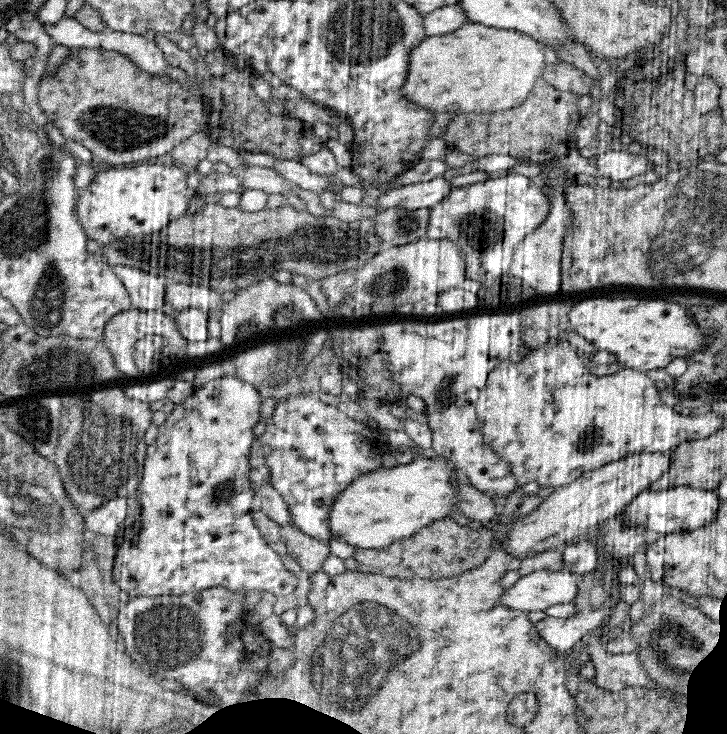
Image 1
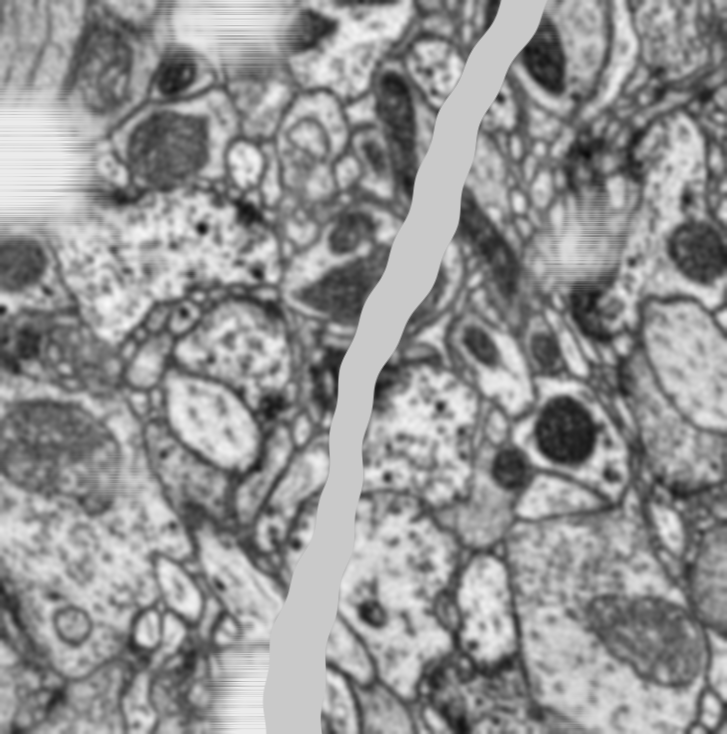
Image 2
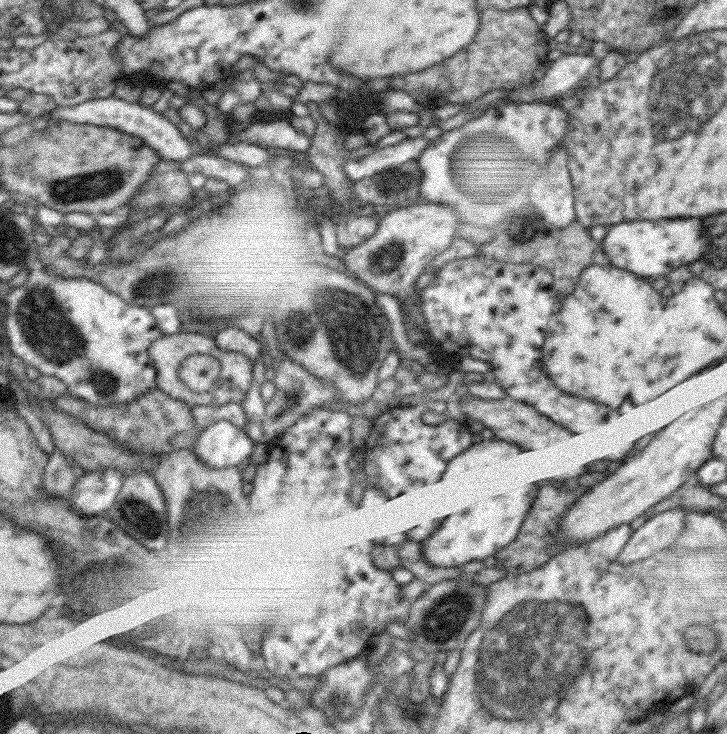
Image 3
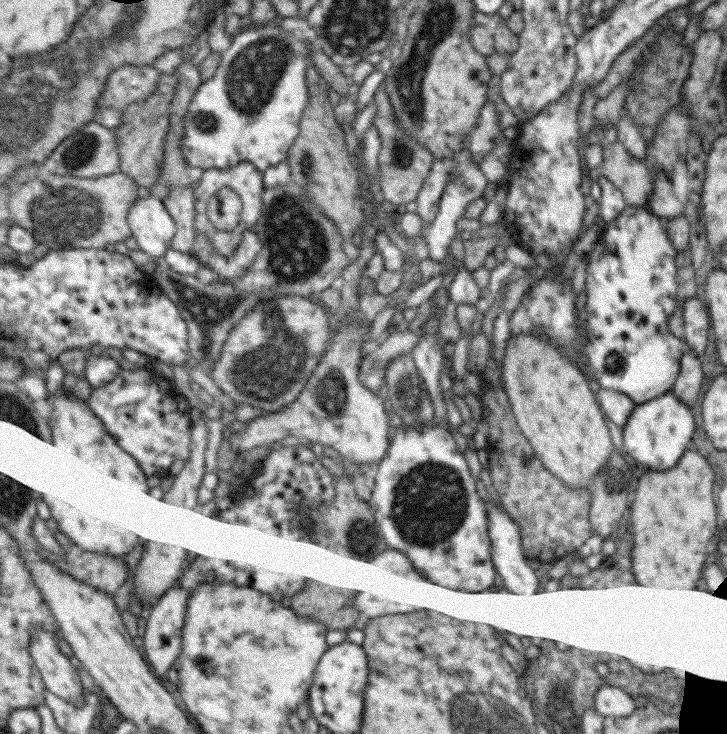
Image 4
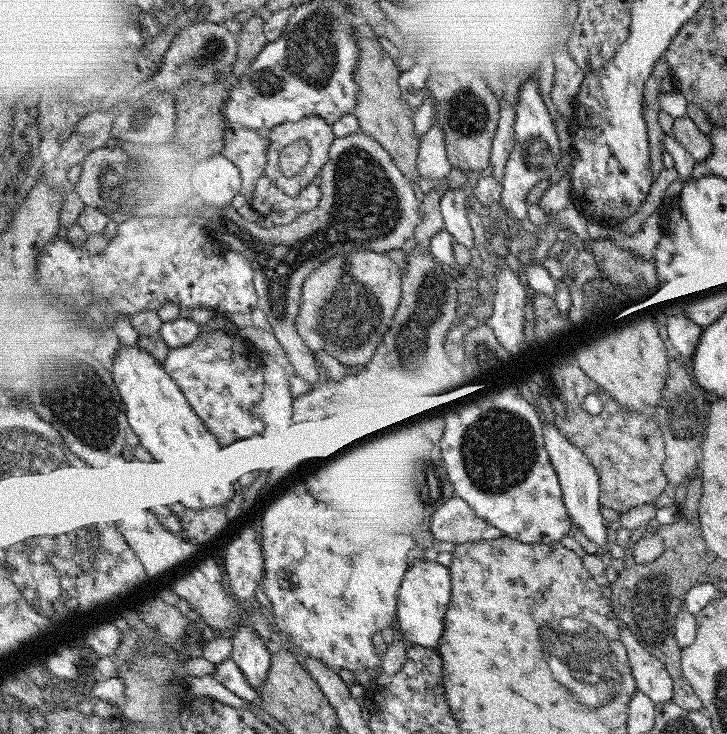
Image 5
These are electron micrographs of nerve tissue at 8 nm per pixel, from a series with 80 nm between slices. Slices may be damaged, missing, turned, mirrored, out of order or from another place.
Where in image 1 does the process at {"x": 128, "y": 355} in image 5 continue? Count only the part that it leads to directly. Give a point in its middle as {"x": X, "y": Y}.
{"x": 379, "y": 507}

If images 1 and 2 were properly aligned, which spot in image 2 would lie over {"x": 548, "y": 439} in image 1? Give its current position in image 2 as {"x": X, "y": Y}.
{"x": 363, "y": 574}

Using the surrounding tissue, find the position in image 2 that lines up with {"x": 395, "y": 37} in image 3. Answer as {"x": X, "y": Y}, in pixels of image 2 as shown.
{"x": 675, "y": 340}

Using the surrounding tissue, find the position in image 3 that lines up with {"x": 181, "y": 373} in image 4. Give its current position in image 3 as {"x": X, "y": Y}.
{"x": 363, "y": 414}

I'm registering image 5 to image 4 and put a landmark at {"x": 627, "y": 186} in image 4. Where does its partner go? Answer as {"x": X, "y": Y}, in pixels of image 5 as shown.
{"x": 695, "y": 153}

